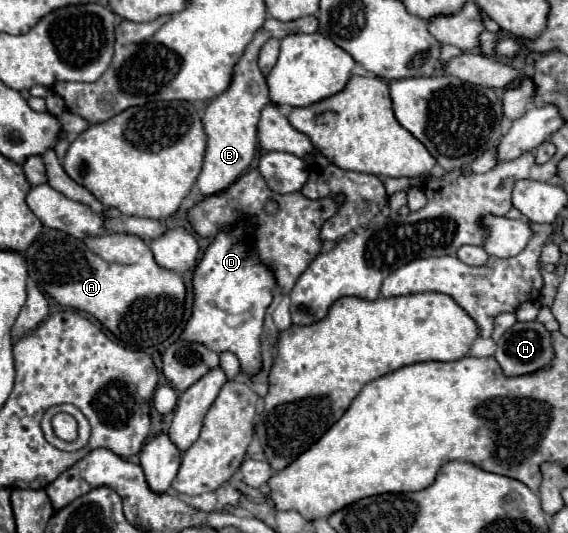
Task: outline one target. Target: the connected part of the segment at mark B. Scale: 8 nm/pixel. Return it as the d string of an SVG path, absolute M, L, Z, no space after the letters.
M304 16L292 22L280 22L276 18L266 18L264 26L256 32L254 40L248 44L244 56L240 62L234 66L234 76L232 84L226 92L216 96L202 118L206 136L208 136L208 148L204 156L204 166L198 176L198 190L202 196L212 196L220 194L224 188L228 188L232 182L236 182L242 174L248 172L254 154L256 154L256 126L260 120L262 108L270 102L268 98L268 84L266 78L262 76L258 68L258 52L262 44L268 38L284 38L288 34L298 34L298 32L316 32L318 30L318 18L316 16Z

